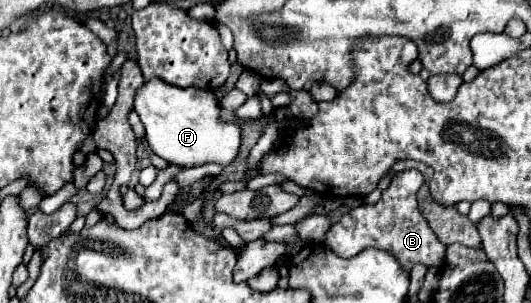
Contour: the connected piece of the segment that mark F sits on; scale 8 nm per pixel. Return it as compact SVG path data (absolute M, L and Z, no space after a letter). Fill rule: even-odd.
M149 80L145 82L135 98L135 112L139 114L141 122L145 124L147 130L147 144L151 146L151 150L165 158L169 164L175 166L183 166L183 168L193 168L193 166L201 166L201 164L233 164L237 154L239 154L239 146L241 146L241 126L239 124L227 124L221 118L221 106L217 96L211 90L201 90L201 88L177 88L171 86L163 80Z

